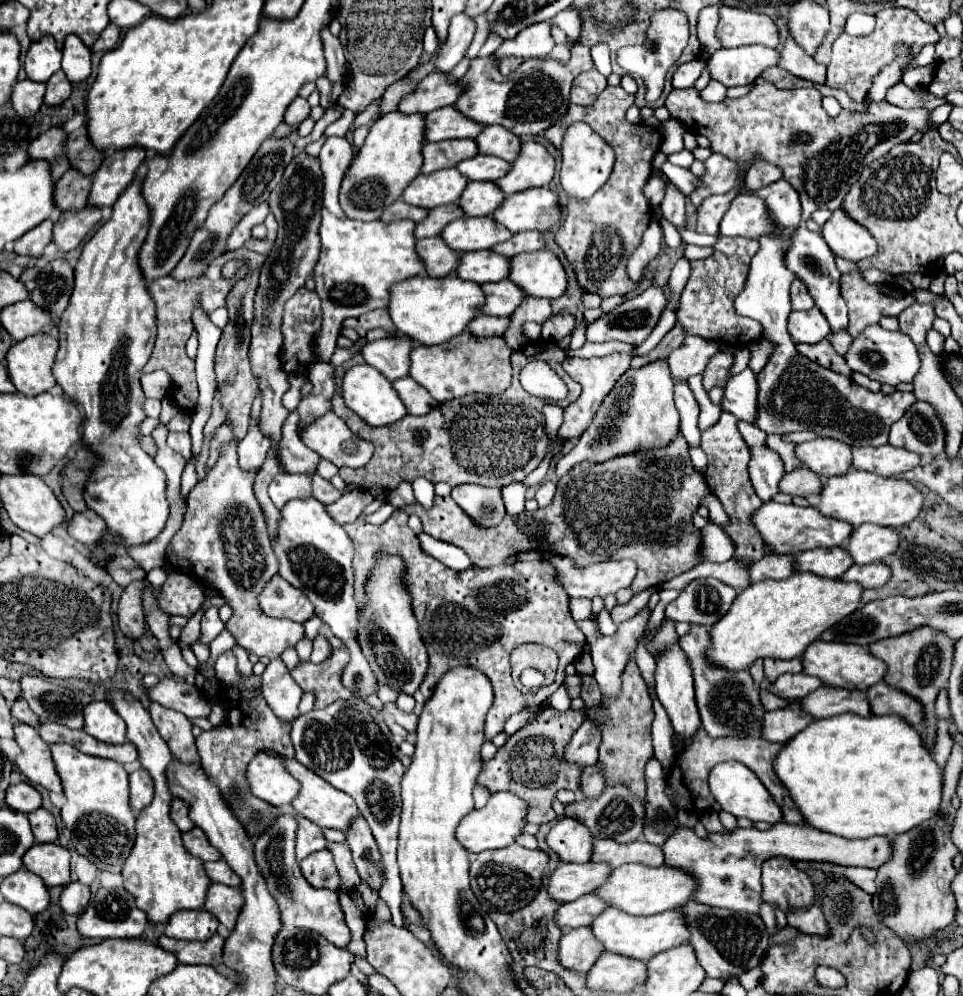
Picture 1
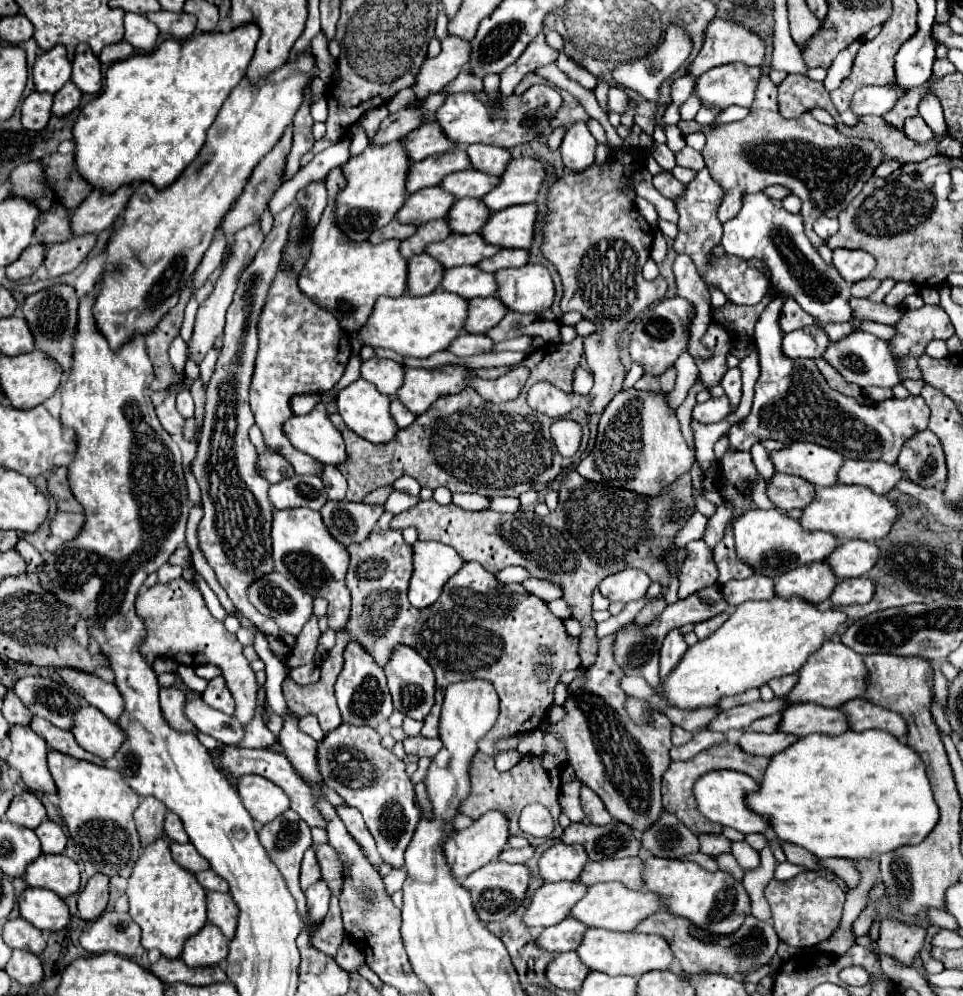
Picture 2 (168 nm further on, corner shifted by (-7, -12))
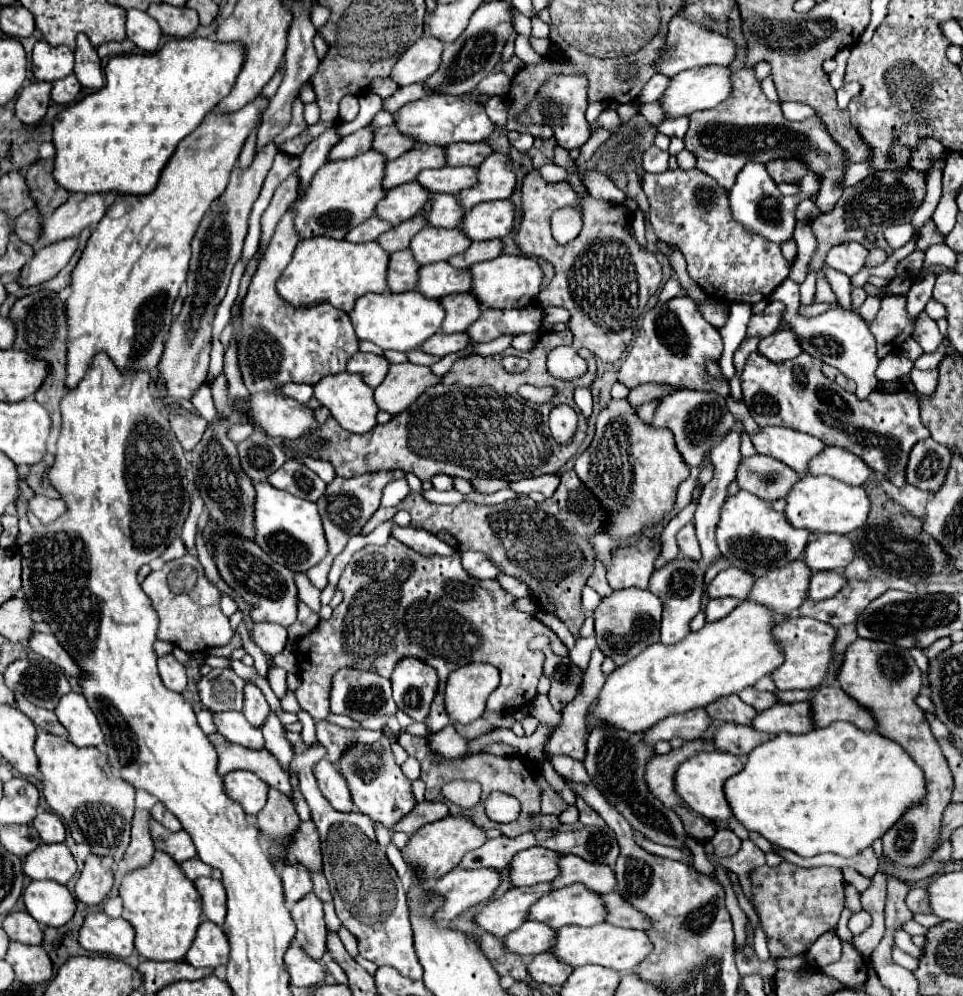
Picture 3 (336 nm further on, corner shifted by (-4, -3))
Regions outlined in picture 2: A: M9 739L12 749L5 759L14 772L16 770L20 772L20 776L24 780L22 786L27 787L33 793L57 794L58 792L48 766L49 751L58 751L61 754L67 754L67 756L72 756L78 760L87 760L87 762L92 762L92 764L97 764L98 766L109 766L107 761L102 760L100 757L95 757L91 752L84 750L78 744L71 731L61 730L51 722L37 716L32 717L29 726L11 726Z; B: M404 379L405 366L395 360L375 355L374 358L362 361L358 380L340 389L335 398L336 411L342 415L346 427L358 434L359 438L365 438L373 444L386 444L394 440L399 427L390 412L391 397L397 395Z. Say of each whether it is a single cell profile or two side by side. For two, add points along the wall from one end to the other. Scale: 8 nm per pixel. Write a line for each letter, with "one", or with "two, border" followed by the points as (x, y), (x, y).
A: two, border (28, 726), (44, 740), (49, 750)
B: two, border (360, 377), (367, 379), (380, 392), (390, 397)

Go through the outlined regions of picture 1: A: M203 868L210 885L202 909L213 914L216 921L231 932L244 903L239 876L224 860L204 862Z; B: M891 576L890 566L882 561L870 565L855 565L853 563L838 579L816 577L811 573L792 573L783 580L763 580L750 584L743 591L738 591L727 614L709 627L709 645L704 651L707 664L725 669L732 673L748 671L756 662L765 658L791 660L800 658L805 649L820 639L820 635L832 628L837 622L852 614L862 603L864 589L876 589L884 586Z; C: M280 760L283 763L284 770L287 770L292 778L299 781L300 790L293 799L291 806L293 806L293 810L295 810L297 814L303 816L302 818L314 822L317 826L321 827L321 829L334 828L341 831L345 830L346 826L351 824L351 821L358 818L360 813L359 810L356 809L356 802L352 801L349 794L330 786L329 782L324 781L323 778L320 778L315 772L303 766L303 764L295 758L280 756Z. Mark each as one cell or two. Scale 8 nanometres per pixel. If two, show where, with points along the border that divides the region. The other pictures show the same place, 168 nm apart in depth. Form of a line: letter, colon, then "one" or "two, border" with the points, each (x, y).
A: two, border (210, 883), (219, 882), (239, 888)
B: two, border (837, 579), (847, 582), (855, 581), (863, 589)
C: one

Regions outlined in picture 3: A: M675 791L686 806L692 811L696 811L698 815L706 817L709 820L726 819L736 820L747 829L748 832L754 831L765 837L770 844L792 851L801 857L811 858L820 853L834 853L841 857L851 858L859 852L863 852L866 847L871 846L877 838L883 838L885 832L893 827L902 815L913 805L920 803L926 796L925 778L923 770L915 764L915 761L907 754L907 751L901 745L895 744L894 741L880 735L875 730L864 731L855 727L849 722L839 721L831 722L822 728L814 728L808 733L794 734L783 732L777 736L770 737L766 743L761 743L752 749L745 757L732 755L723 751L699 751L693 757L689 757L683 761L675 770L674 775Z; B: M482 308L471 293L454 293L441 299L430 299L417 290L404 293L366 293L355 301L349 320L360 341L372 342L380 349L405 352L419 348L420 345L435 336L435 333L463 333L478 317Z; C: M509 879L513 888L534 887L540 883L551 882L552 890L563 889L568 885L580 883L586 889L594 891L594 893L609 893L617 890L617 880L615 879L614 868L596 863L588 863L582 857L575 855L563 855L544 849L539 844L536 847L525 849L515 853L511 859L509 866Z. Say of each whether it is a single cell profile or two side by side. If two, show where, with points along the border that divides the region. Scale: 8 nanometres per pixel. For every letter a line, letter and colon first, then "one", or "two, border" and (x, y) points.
A: two, border (745, 757), (742, 767), (729, 776), (722, 787), (731, 818)
B: two, border (438, 299), (444, 312), (439, 327), (440, 331)
C: two, border (560, 856), (557, 859), (557, 875), (551, 882)

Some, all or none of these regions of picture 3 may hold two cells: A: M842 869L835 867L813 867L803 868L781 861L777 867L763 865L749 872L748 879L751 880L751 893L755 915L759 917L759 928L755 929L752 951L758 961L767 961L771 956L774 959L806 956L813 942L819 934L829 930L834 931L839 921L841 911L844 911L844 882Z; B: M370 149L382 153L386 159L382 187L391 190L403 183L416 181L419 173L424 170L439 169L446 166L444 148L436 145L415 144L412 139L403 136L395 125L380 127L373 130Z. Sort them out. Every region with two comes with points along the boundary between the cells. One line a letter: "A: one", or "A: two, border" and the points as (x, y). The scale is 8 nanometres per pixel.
A: two, border (759, 928), (764, 932), (766, 947), (770, 955)
B: two, border (416, 144), (399, 156), (386, 162)

